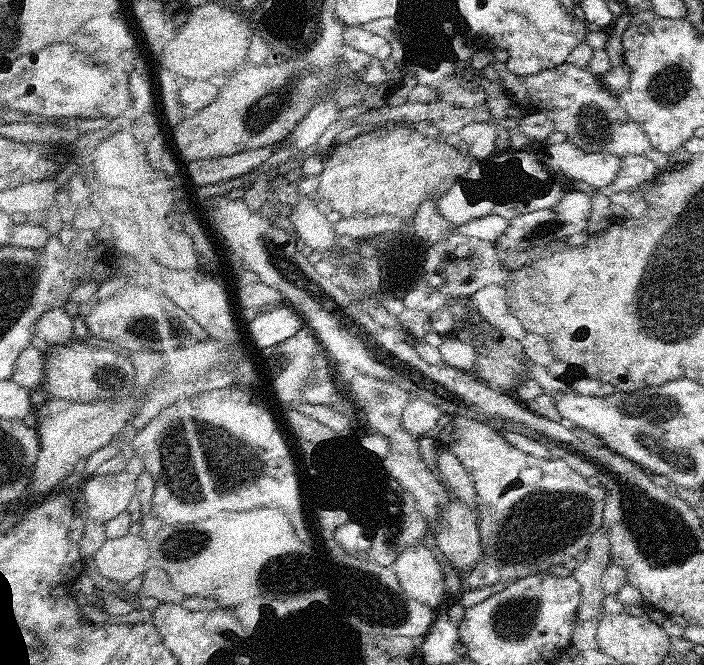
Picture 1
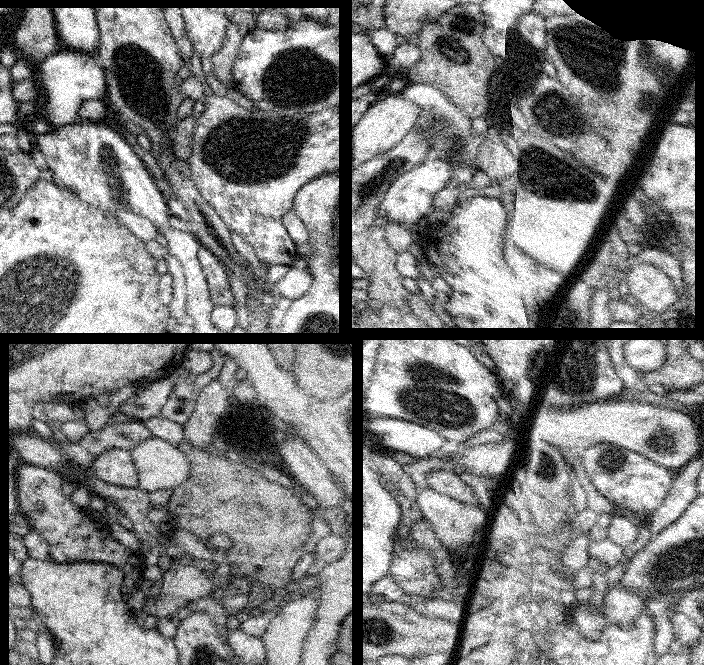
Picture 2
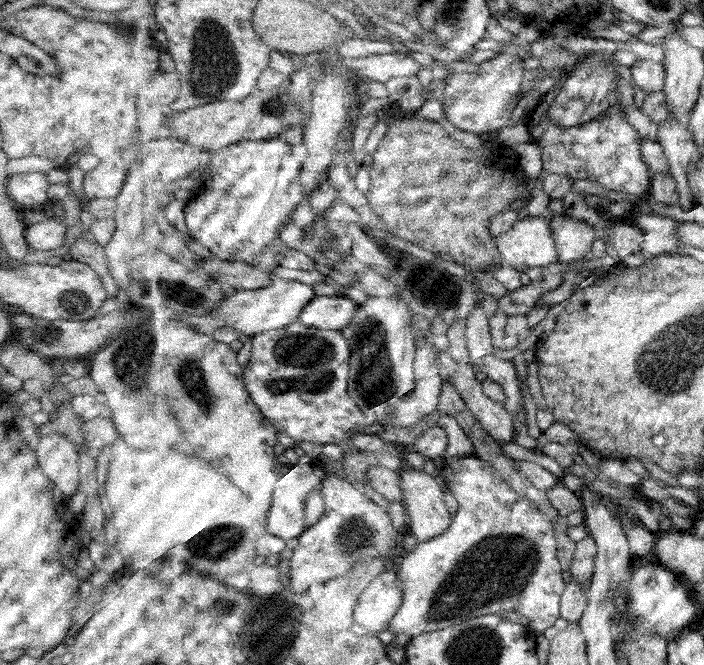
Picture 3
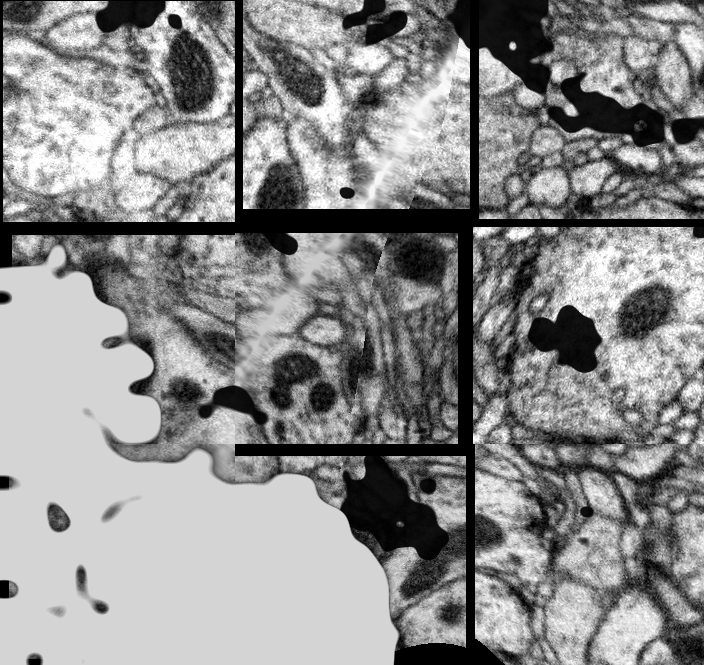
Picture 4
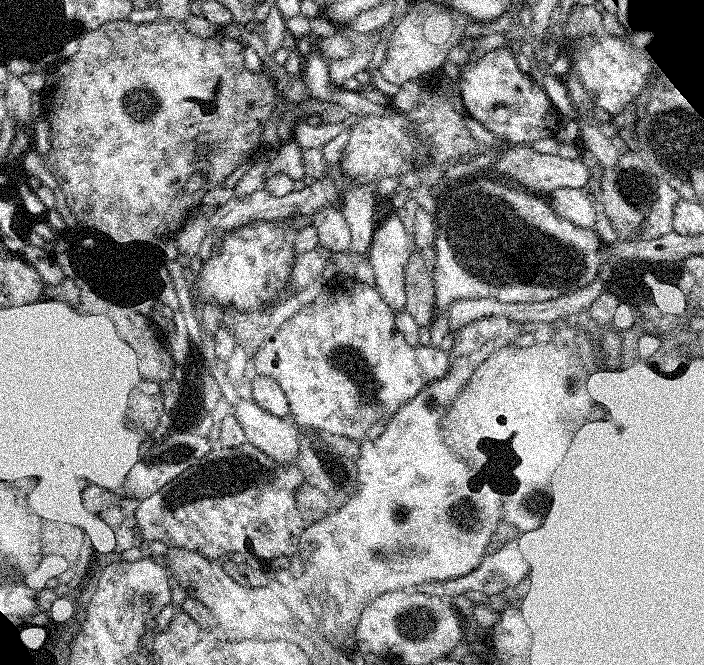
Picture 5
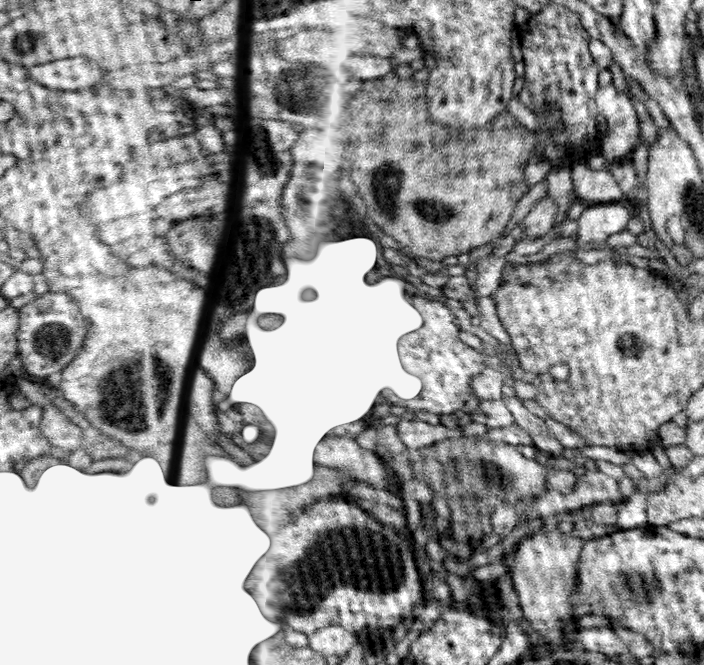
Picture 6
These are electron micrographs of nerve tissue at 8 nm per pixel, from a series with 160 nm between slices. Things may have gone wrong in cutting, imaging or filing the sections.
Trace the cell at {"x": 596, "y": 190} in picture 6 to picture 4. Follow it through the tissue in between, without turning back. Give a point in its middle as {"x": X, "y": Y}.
{"x": 634, "y": 155}

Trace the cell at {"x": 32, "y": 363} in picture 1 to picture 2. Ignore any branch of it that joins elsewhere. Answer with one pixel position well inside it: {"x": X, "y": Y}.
{"x": 683, "y": 491}

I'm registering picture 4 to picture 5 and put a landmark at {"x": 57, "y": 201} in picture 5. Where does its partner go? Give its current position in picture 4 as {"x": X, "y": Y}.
{"x": 613, "y": 191}

